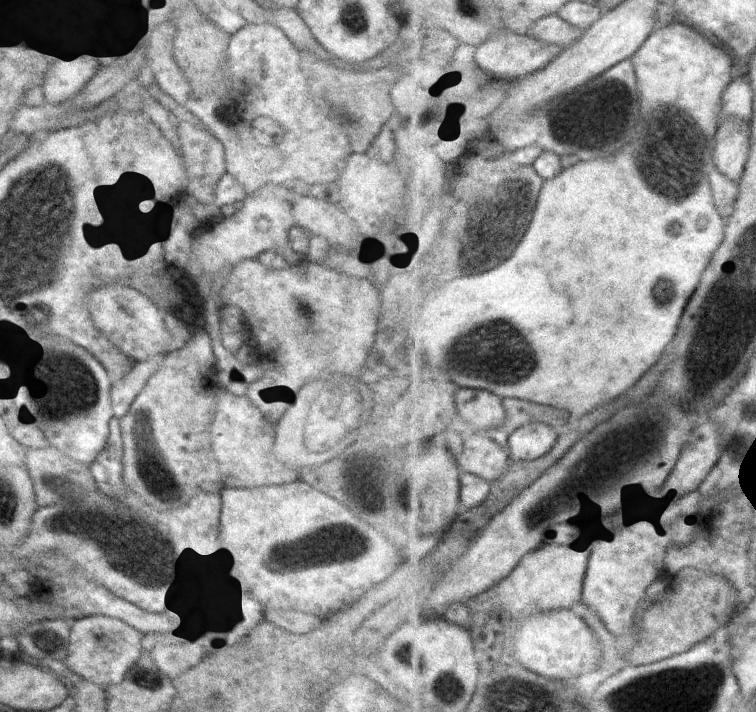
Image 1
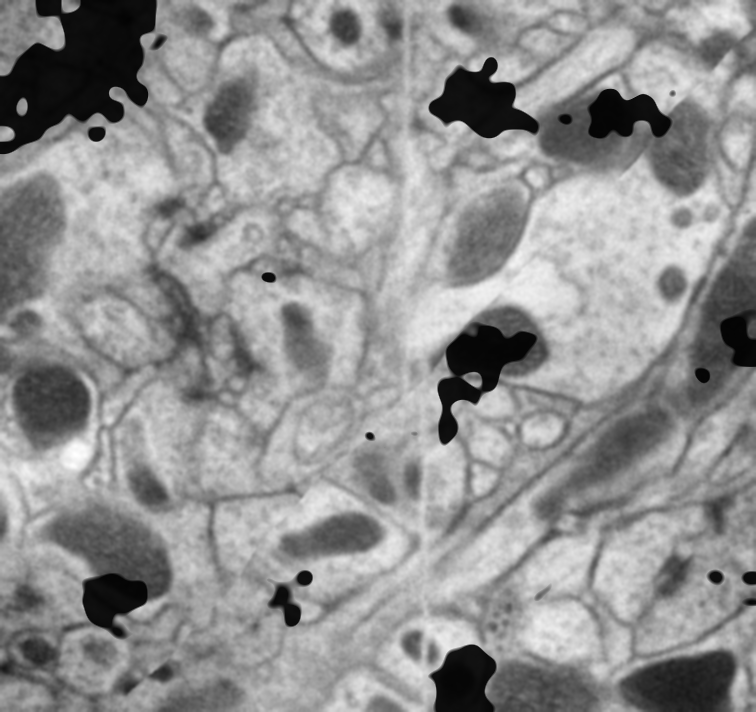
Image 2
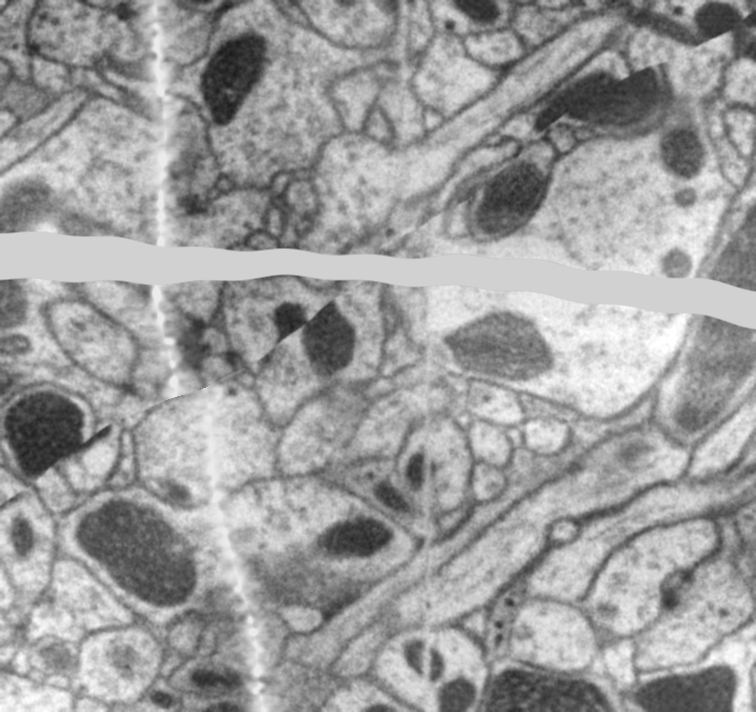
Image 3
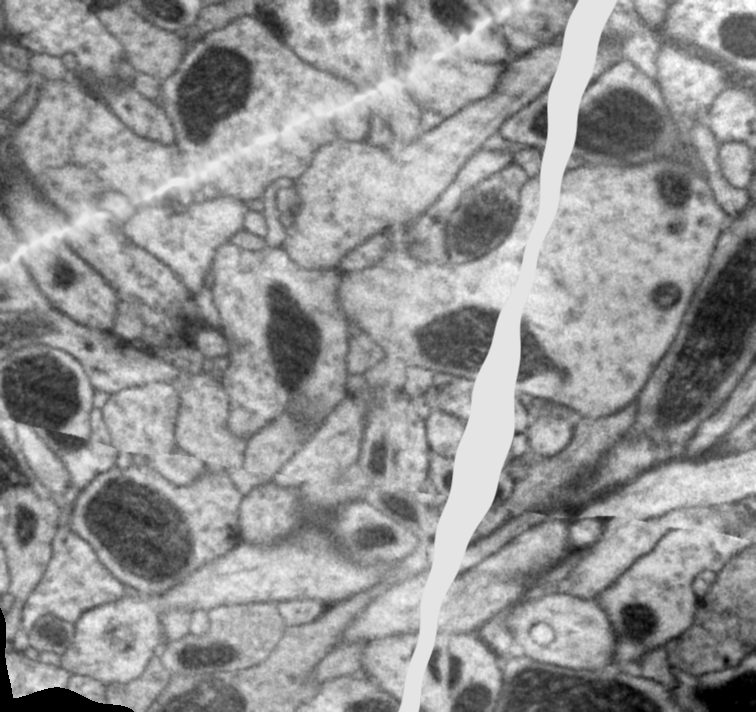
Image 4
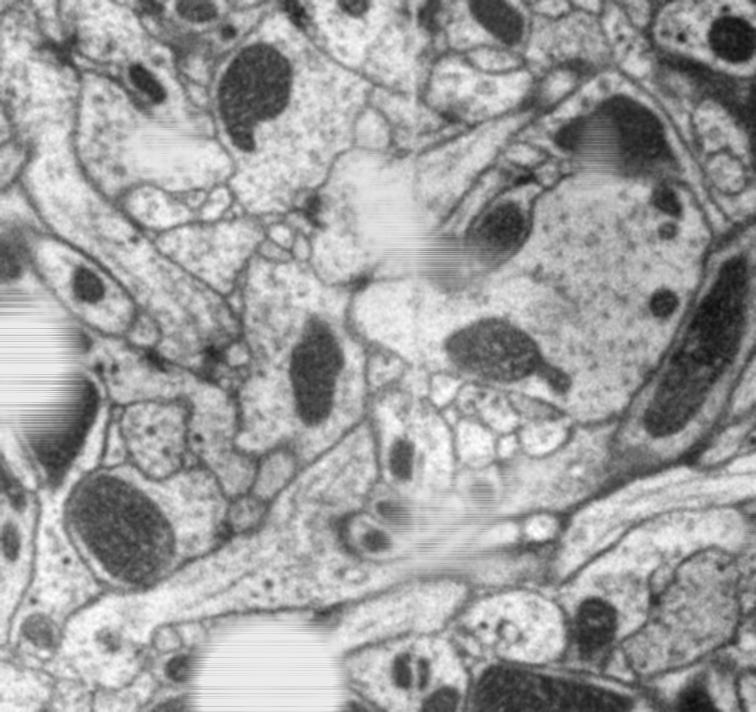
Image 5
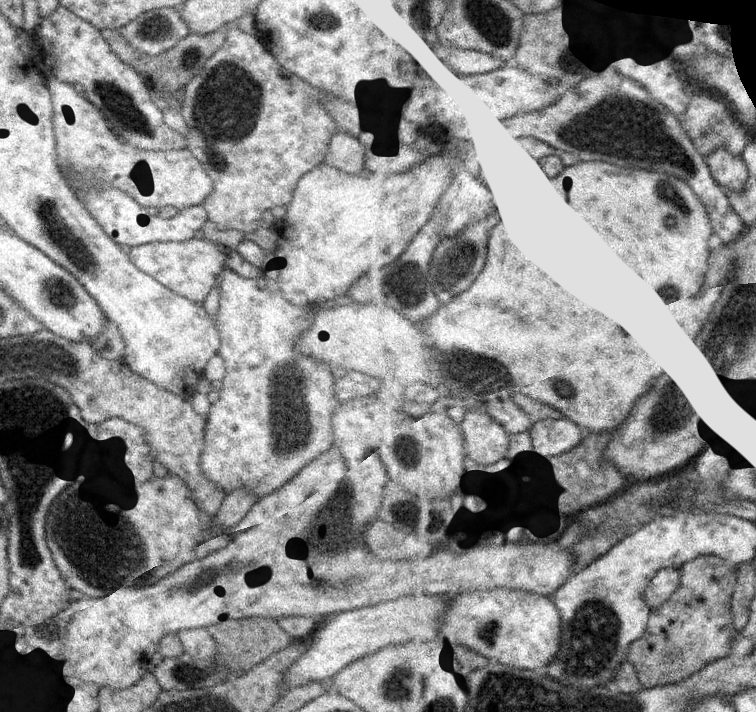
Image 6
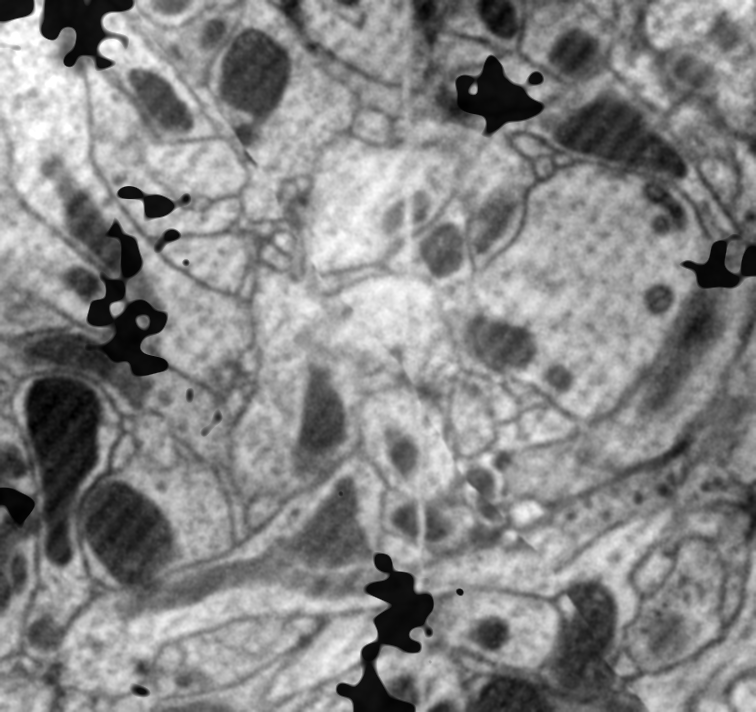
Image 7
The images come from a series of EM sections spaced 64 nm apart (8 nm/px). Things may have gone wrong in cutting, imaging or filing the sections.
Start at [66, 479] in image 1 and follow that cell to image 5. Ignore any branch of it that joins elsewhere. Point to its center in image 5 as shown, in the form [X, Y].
[14, 454]

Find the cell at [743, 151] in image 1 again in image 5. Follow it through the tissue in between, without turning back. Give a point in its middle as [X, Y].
[727, 173]

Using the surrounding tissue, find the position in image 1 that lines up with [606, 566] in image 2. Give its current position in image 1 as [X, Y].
[597, 576]

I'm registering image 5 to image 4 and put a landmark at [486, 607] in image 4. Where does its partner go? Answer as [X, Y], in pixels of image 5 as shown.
[454, 607]

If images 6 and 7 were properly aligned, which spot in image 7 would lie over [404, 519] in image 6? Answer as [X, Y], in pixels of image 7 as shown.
[403, 527]

